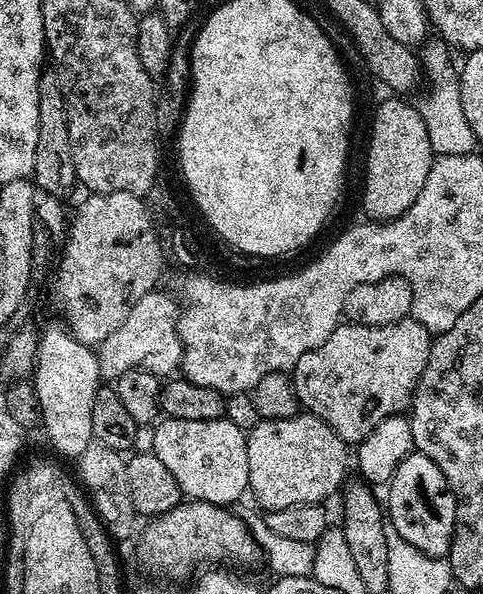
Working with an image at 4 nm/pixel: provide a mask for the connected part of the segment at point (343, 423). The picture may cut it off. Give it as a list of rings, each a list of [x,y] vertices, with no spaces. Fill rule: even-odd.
[[[409,317],[390,325],[362,325],[361,323],[341,322],[318,345],[318,349],[310,349],[310,353],[302,353],[298,357],[298,365],[290,372],[292,390],[297,404],[300,403],[309,415],[316,415],[342,441],[349,445],[359,445],[363,439],[378,425],[378,421],[386,421],[386,417],[398,415],[409,410],[412,396],[416,394],[416,386],[426,369],[426,361],[430,357],[433,336],[415,319]]]

